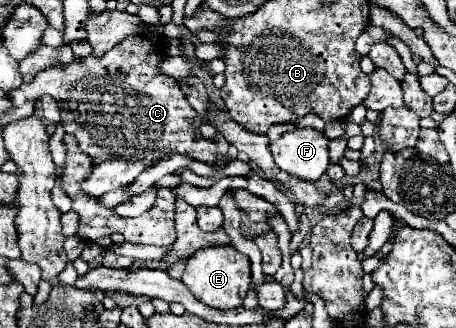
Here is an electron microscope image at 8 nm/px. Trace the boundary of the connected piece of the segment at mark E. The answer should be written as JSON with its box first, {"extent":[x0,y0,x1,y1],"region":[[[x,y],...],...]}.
{"extent":[181,246,251,310],"region":[[[233,246],[201,248],[187,258],[181,282],[203,304],[219,310],[233,310],[243,304],[243,298],[251,288],[251,264],[249,264],[249,258],[237,252]]]}

